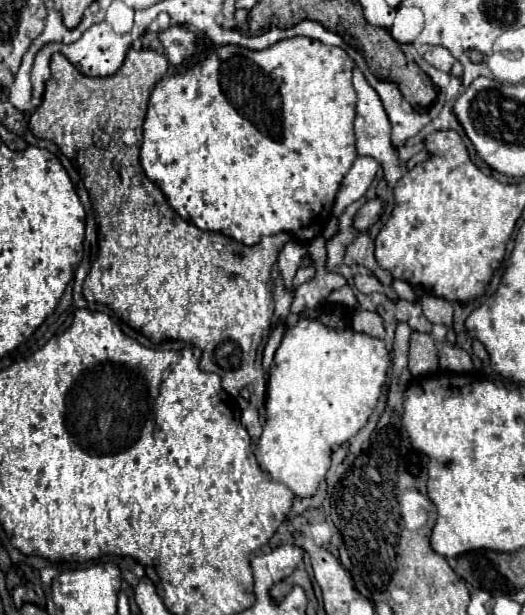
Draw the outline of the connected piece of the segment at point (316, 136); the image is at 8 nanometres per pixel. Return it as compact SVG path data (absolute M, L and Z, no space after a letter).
M199 36L197 44L205 48L203 58L197 62L183 62L179 68L175 68L175 74L159 80L151 92L145 126L143 126L143 144L141 144L141 166L147 178L161 188L171 208L183 220L195 224L201 230L227 234L229 238L235 238L237 242L243 242L247 246L253 246L261 238L279 232L289 232L293 234L295 240L307 244L311 238L321 234L325 224L329 222L339 184L345 178L347 170L351 168L351 162L355 162L357 158L355 136L353 136L353 120L355 120L355 104L357 104L357 94L351 86L351 72L355 68L353 58L343 48L327 46L307 36L285 38L265 50L249 50L235 44L217 46L207 36Z

